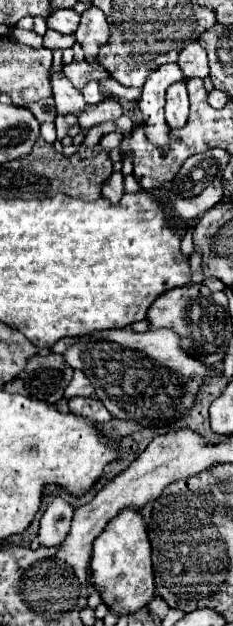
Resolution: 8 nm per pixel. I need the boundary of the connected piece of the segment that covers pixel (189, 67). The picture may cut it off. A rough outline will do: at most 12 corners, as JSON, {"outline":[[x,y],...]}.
{"outline":[[198,41],[188,43],[178,63],[188,77],[208,77],[208,57]]}

